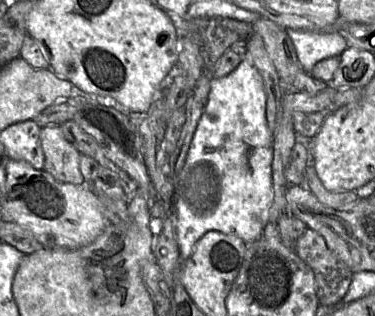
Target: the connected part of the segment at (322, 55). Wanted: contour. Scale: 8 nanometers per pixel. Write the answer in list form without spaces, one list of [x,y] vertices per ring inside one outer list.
[[[285,30],[292,40],[302,69],[309,74],[316,63],[330,57],[339,57],[347,48],[345,39],[337,30]]]

